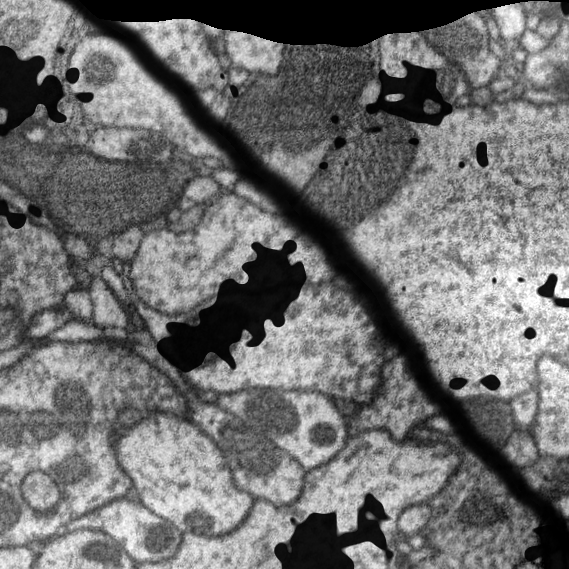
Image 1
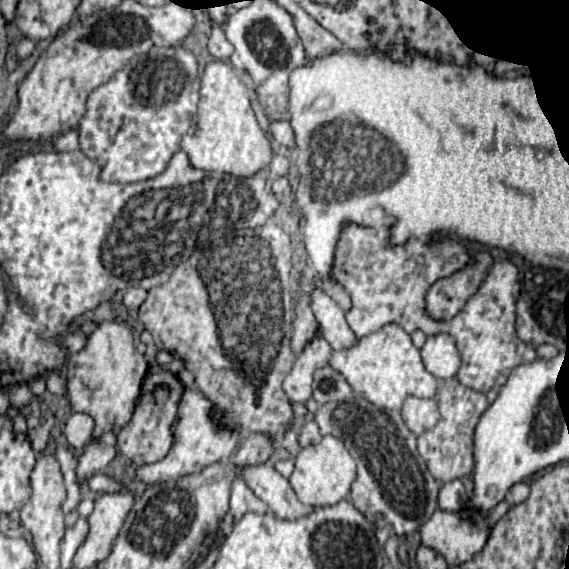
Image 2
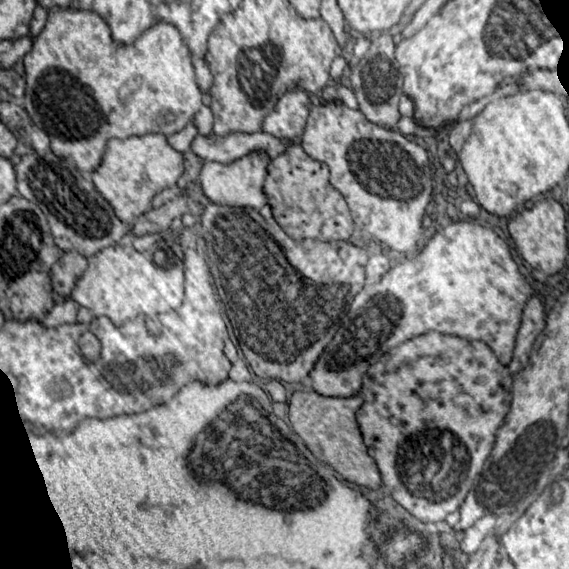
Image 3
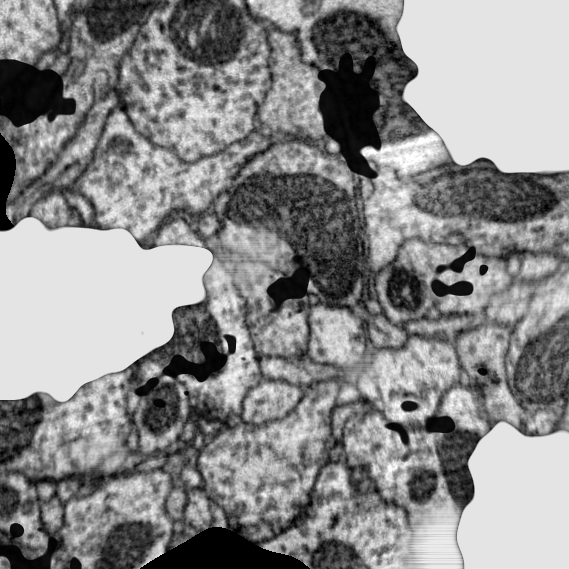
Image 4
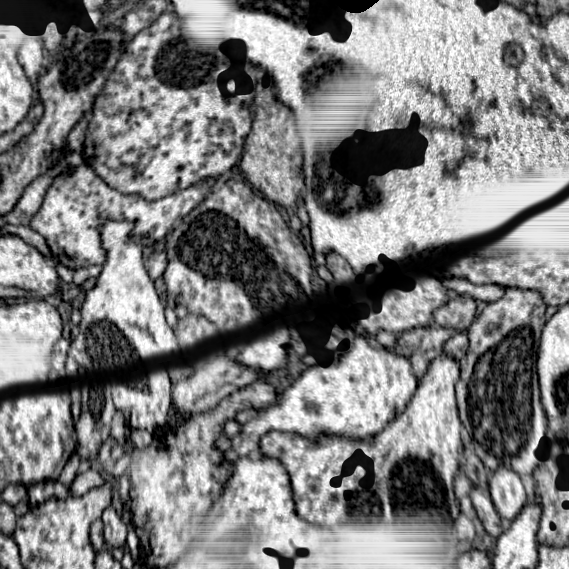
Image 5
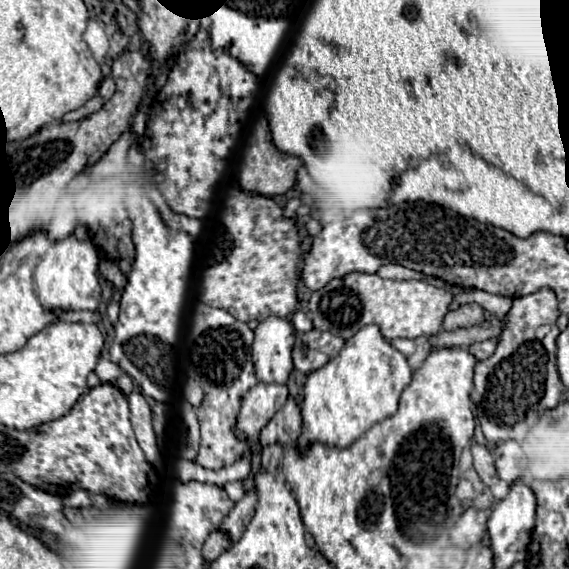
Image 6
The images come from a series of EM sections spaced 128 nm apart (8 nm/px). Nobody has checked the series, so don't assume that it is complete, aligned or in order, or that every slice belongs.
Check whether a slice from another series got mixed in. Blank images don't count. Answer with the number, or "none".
1

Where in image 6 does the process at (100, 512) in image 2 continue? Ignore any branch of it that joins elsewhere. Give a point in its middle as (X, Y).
(258, 406)

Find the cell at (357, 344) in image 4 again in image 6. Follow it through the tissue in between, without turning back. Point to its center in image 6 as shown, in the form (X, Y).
(273, 342)

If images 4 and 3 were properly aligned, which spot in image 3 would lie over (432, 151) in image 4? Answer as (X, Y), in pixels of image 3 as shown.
(194, 406)

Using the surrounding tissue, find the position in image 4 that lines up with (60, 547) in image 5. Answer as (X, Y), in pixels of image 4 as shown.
(122, 523)

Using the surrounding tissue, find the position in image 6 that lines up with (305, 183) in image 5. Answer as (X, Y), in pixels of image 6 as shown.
(299, 153)

